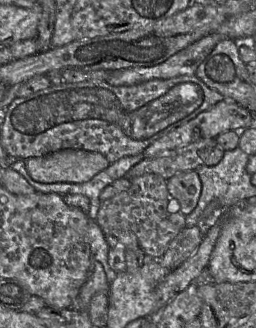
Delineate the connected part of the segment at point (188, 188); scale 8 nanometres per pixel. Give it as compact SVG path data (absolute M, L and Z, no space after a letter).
M196 170L178 173L167 180L167 183L177 210L184 215L190 214L196 208L202 190L201 179Z

